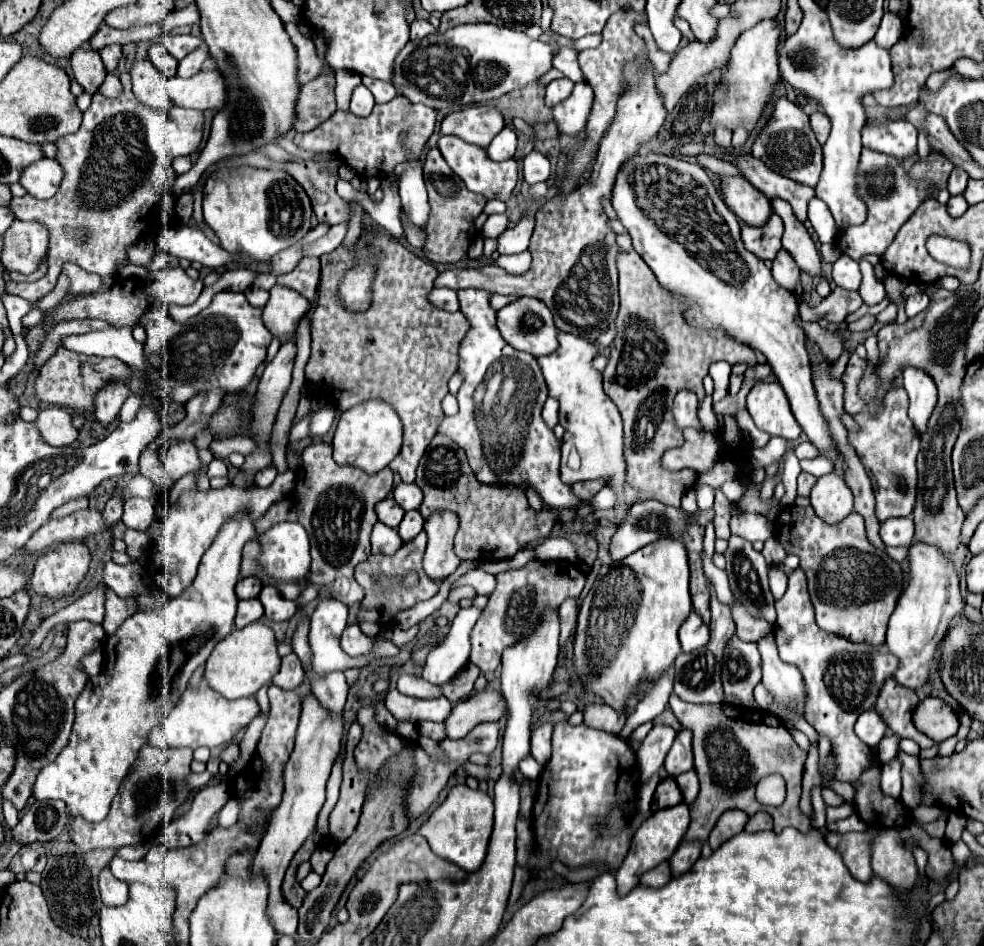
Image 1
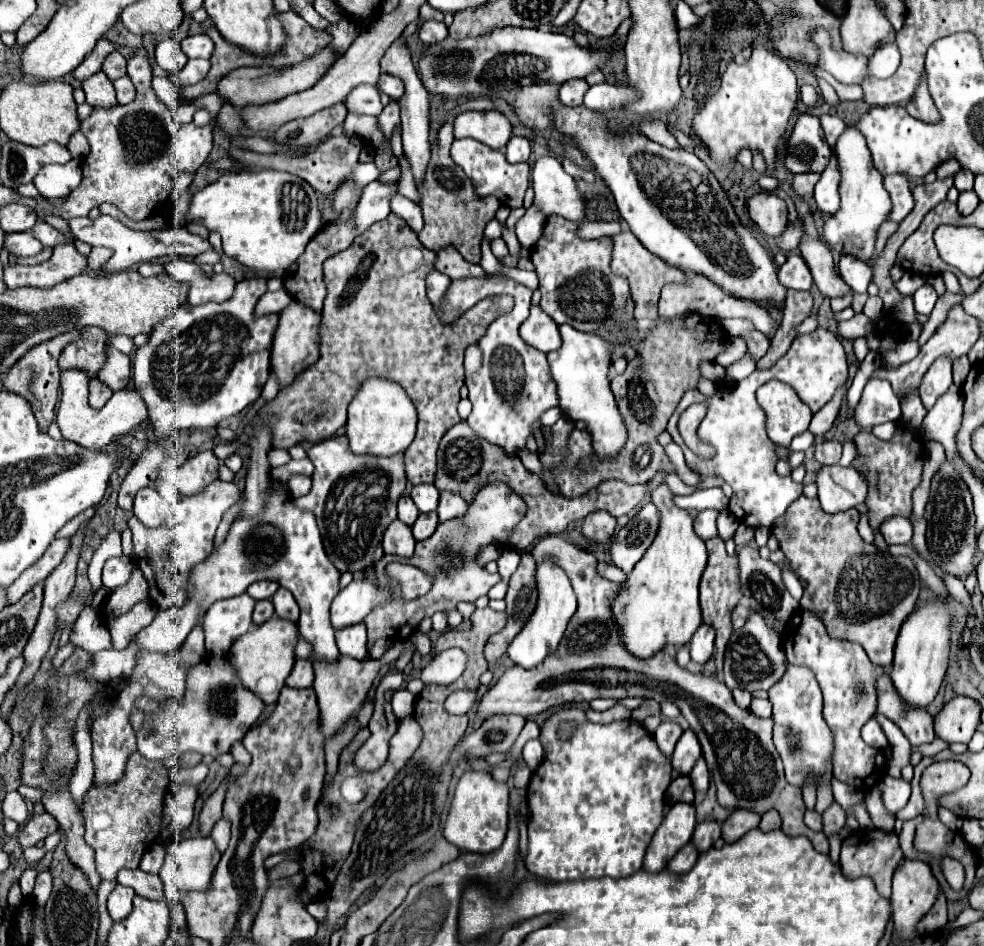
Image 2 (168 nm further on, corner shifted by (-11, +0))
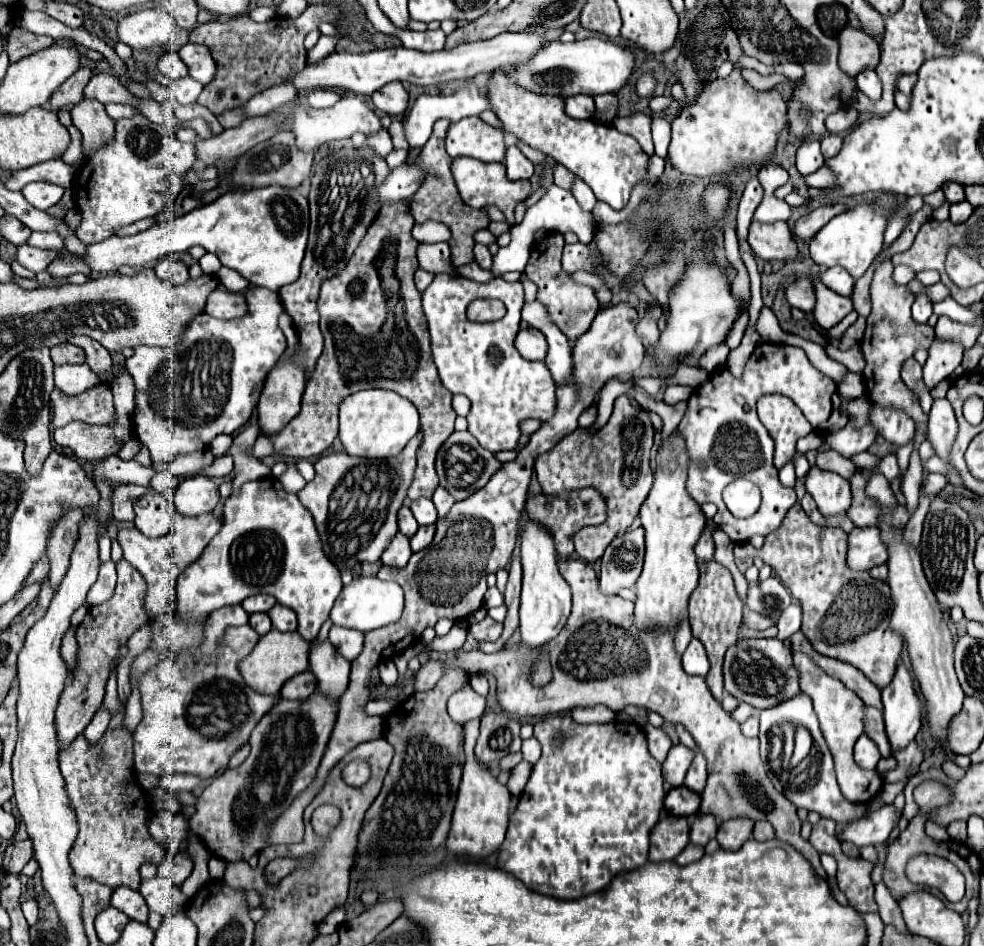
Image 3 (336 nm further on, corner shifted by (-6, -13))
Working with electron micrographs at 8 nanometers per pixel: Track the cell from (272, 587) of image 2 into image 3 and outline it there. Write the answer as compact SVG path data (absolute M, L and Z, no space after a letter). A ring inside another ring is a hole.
M251 595L247 597L241 605L247 613L261 613L261 611L269 611L275 605L275 597L271 595Z

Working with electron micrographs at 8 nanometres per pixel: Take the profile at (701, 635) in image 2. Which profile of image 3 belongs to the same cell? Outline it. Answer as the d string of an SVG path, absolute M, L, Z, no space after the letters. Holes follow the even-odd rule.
M693 639L689 643L689 647L685 649L685 653L683 653L683 669L689 675L701 675L701 677L707 675L707 671L709 671L709 659L707 659L707 653L705 653L701 641Z

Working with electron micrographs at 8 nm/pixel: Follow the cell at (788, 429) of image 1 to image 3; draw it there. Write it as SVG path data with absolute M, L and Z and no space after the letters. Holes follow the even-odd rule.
M763 395L757 401L757 413L775 441L775 467L781 469L797 453L797 439L811 433L813 427L797 405L785 395Z

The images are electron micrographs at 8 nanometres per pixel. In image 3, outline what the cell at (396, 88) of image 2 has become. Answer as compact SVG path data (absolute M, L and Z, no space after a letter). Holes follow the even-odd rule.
M387 83L387 85L383 85L383 89L377 89L371 95L371 99L373 99L373 105L379 111L395 117L395 115L405 113L409 95L407 95L407 91L405 91L405 87L401 83Z

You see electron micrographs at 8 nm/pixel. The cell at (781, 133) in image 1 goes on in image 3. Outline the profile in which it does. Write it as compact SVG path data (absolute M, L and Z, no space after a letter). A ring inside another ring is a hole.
M805 139L797 151L797 171L801 175L811 175L823 165L823 155L819 149L819 141Z

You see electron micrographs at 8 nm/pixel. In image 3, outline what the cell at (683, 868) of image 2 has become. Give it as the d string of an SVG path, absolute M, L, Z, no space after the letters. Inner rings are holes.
M687 845L685 849L683 849L683 853L675 859L675 863L679 863L679 865L689 865L689 863L695 863L695 861L699 861L701 857L703 857L703 847L701 845Z

